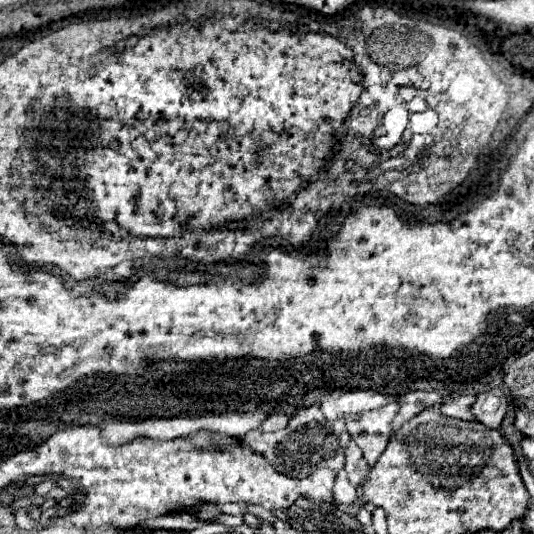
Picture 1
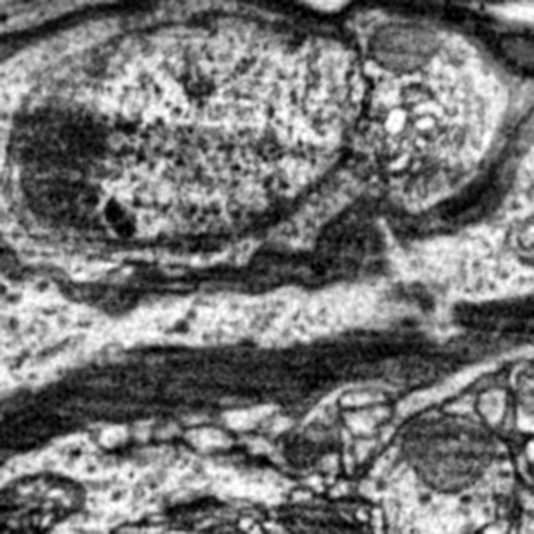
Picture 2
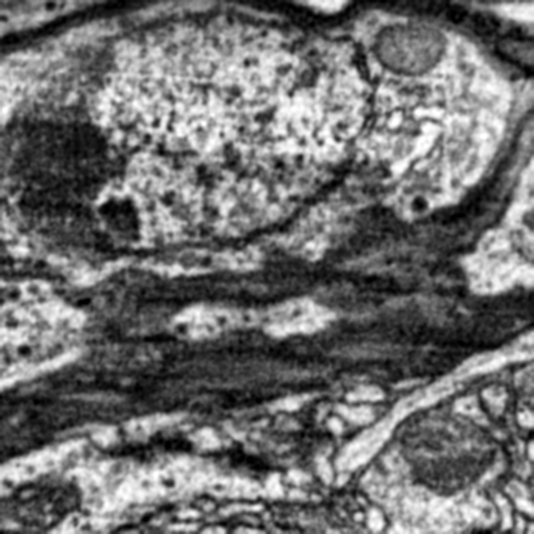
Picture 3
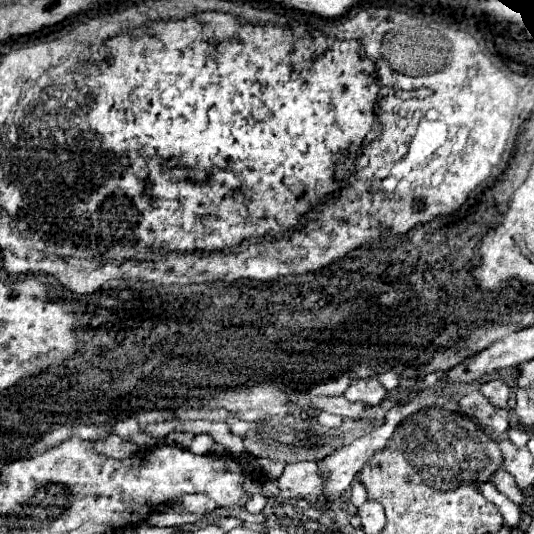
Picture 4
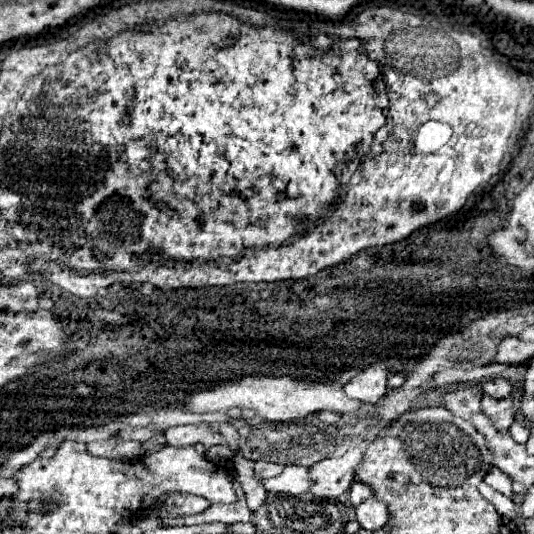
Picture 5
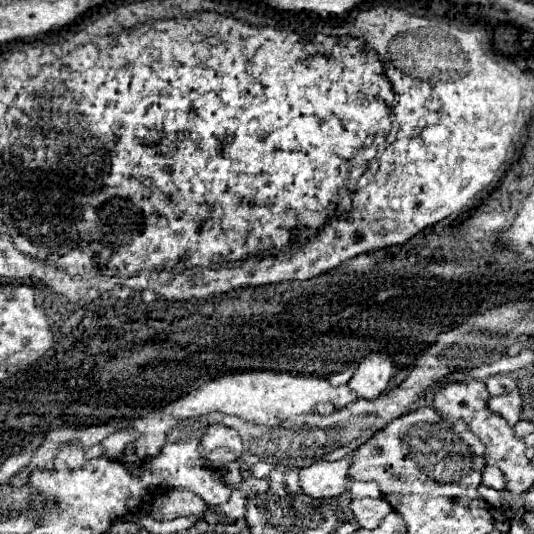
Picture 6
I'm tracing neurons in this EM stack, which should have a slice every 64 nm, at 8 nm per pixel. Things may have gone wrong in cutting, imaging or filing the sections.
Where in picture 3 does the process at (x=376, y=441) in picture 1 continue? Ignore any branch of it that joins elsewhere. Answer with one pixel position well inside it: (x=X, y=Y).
(x=360, y=417)

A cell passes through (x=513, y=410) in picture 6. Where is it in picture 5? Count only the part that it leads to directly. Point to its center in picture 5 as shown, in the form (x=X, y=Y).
(x=501, y=411)

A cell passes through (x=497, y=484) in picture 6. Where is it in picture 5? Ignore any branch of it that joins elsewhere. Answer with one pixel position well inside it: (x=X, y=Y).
(x=499, y=481)

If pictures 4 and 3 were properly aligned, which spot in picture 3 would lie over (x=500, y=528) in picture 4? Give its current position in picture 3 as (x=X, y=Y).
(x=500, y=528)

